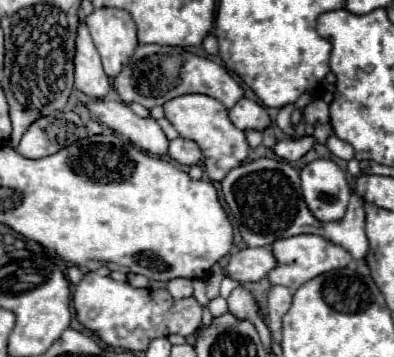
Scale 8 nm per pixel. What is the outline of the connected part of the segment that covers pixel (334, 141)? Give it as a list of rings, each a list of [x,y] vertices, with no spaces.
[[[331,136],[331,138],[327,140],[327,146],[329,146],[329,150],[331,150],[335,156],[339,156],[339,158],[343,158],[343,160],[353,160],[353,156],[355,156],[353,146],[347,146],[347,142],[343,142],[343,140],[335,138],[335,136]]]

